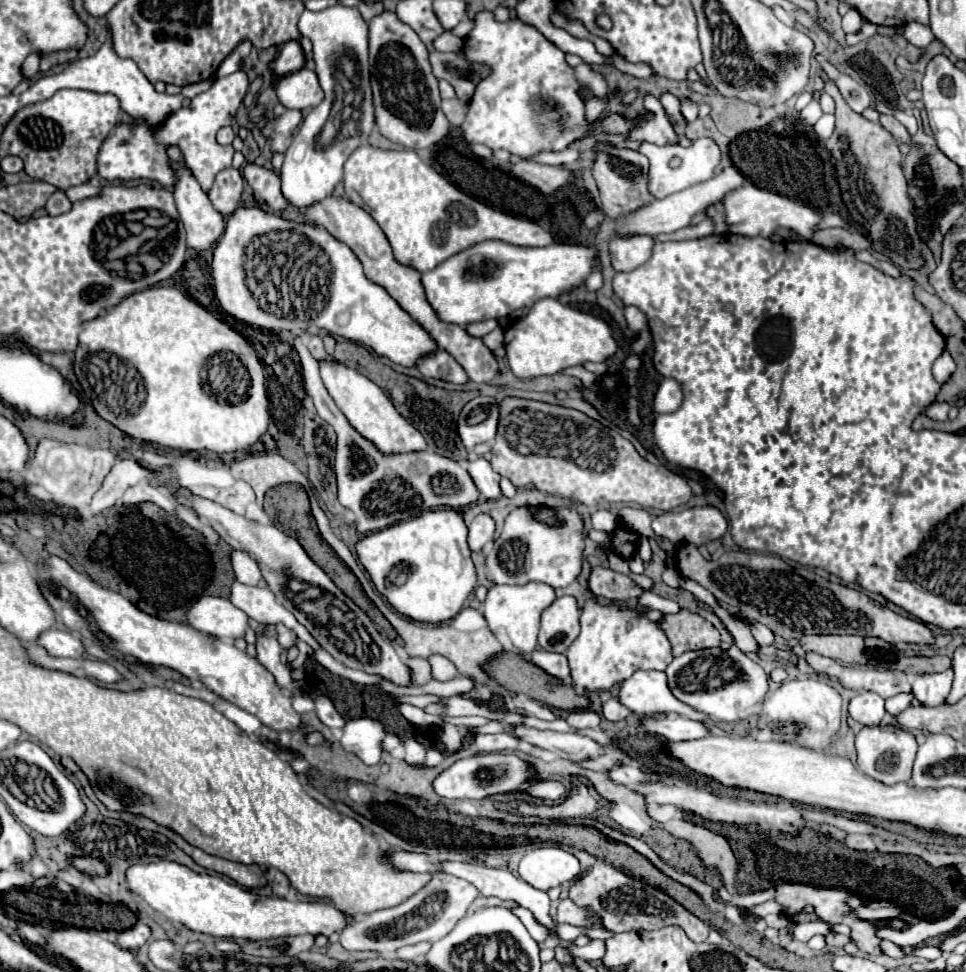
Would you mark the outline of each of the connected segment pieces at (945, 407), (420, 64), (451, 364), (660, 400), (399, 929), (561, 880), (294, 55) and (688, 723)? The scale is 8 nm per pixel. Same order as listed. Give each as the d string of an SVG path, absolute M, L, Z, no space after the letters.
M931 404L929 408L927 408L927 416L931 418L931 420L937 420L937 422L945 422L947 420L947 412L949 412L949 404Z
M383 12L369 22L369 64L379 132L409 150L429 148L449 134L449 120L441 110L437 78L431 72L427 46L395 12Z
M439 348L435 356L423 356L417 368L423 376L429 376L429 378L439 378L445 382L459 382L459 384L467 382L467 374L463 372L463 368L457 364L457 360L449 352L443 352L443 348Z
M665 378L655 394L653 408L657 414L667 414L679 410L679 404L683 404L683 388L677 380Z
M439 872L427 882L427 886L423 886L419 892L415 892L415 896L407 898L403 904L357 918L349 928L341 932L339 942L345 950L375 950L381 956L393 956L393 952L401 946L417 944L423 940L435 942L447 936L453 926L465 916L467 908L477 896L479 890L471 882Z
M559 846L531 850L519 862L519 876L537 890L573 882L581 874L579 860Z
M291 40L291 42L285 42L279 48L279 54L273 60L271 68L277 76L283 76L283 74L289 74L289 72L297 72L299 68L303 68L303 64L305 64L303 50L301 50L297 40Z
M667 714L665 718L645 718L643 726L649 732L659 734L669 742L697 740L711 734L711 728L707 724L699 720L691 720L687 716L679 716L679 714Z

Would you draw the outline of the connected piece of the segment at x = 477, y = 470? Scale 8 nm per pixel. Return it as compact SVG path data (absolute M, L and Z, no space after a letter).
M477 458L477 460L469 462L467 470L469 470L469 474L471 474L471 478L473 478L473 482L479 488L479 492L481 492L483 498L497 500L497 498L503 496L501 494L501 486L499 486L501 476L499 476L499 472L495 472L491 468L491 462L489 460Z

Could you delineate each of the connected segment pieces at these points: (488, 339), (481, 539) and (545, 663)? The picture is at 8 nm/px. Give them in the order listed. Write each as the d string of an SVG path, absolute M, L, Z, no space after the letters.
M495 328L491 334L483 336L483 340L489 350L497 350L499 346L503 346L503 328Z
M479 514L469 524L469 548L473 552L479 552L487 542L493 540L495 534L495 522L489 514Z
M535 650L531 656L531 662L535 666L539 666L541 670L545 670L547 674L569 684L569 664L567 664L567 658L563 654L555 654L555 652L547 652L547 650Z

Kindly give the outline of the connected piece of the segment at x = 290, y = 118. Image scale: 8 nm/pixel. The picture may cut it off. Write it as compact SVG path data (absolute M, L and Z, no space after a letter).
M289 110L277 122L261 124L261 132L271 138L273 152L285 152L287 150L287 146L291 144L293 130L301 124L301 118L303 116L299 110Z

